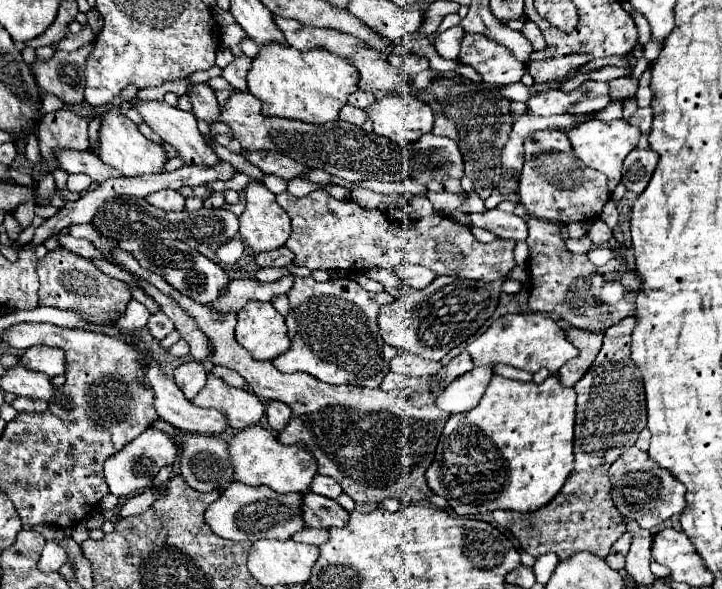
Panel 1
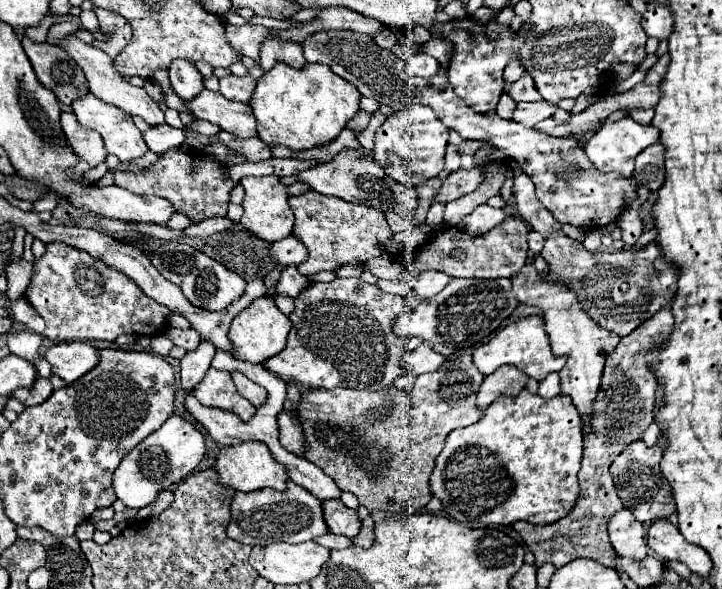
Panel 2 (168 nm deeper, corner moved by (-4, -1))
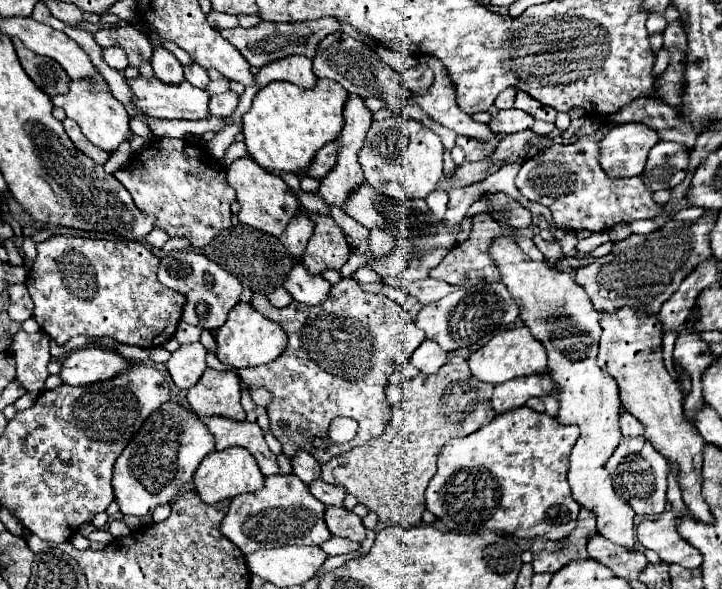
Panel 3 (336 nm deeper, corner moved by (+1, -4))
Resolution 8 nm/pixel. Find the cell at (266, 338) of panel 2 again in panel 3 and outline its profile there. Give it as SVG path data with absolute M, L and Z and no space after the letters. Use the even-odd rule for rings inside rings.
M239 302L231 312L227 322L217 330L217 358L233 368L249 368L275 360L287 346L287 334L279 324L265 318L251 304Z

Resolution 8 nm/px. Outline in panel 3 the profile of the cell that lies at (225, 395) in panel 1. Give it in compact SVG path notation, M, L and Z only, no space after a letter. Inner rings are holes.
M207 368L199 382L187 390L187 402L197 416L227 416L233 420L245 420L239 398L241 386L237 374L217 372L213 368Z

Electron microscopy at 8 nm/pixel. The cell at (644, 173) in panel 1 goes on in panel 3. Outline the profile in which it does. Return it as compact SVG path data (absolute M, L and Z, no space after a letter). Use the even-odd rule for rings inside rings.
M661 140L651 148L641 180L653 192L669 190L683 182L683 178L687 176L687 168L687 146Z

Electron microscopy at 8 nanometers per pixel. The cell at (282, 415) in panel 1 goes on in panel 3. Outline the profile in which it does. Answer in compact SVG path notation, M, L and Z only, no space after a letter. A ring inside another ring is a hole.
M305 450L295 452L295 456L291 458L291 468L293 468L293 474L299 476L305 484L309 484L311 480L317 480L321 472L319 462Z

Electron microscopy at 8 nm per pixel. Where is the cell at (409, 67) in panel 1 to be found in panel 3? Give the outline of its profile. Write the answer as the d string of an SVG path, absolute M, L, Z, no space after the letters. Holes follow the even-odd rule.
M419 62L417 66L409 68L401 78L403 78L403 86L409 92L425 92L433 82L433 70L425 62Z

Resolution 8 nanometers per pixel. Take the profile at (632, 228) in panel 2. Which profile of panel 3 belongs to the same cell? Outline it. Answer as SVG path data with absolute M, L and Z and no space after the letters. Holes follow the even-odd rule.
M633 220L629 222L629 228L631 228L631 234L649 234L657 230L659 224L655 220Z

